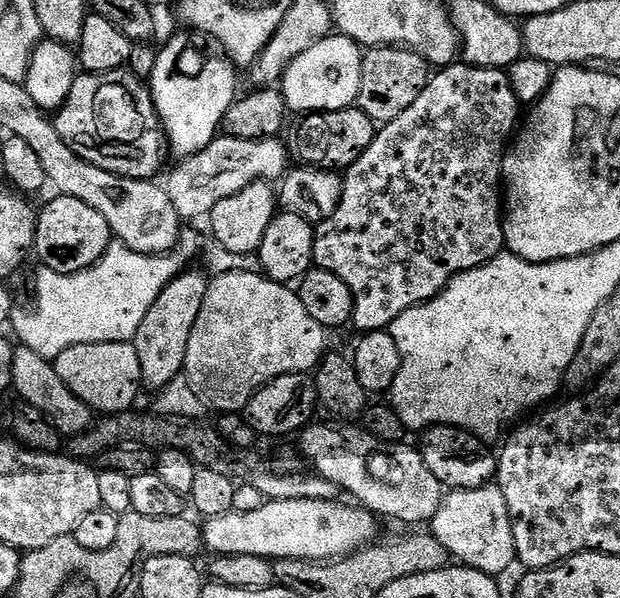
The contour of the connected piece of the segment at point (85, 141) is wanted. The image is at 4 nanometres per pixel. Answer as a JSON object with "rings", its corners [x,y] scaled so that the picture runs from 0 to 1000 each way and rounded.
{"rings":[[[205,114],[169,124],[131,122],[119,134],[103,179],[89,186],[87,202],[94,227],[127,264],[198,298],[244,299],[258,278],[258,263],[268,258],[268,232],[240,139]]]}

